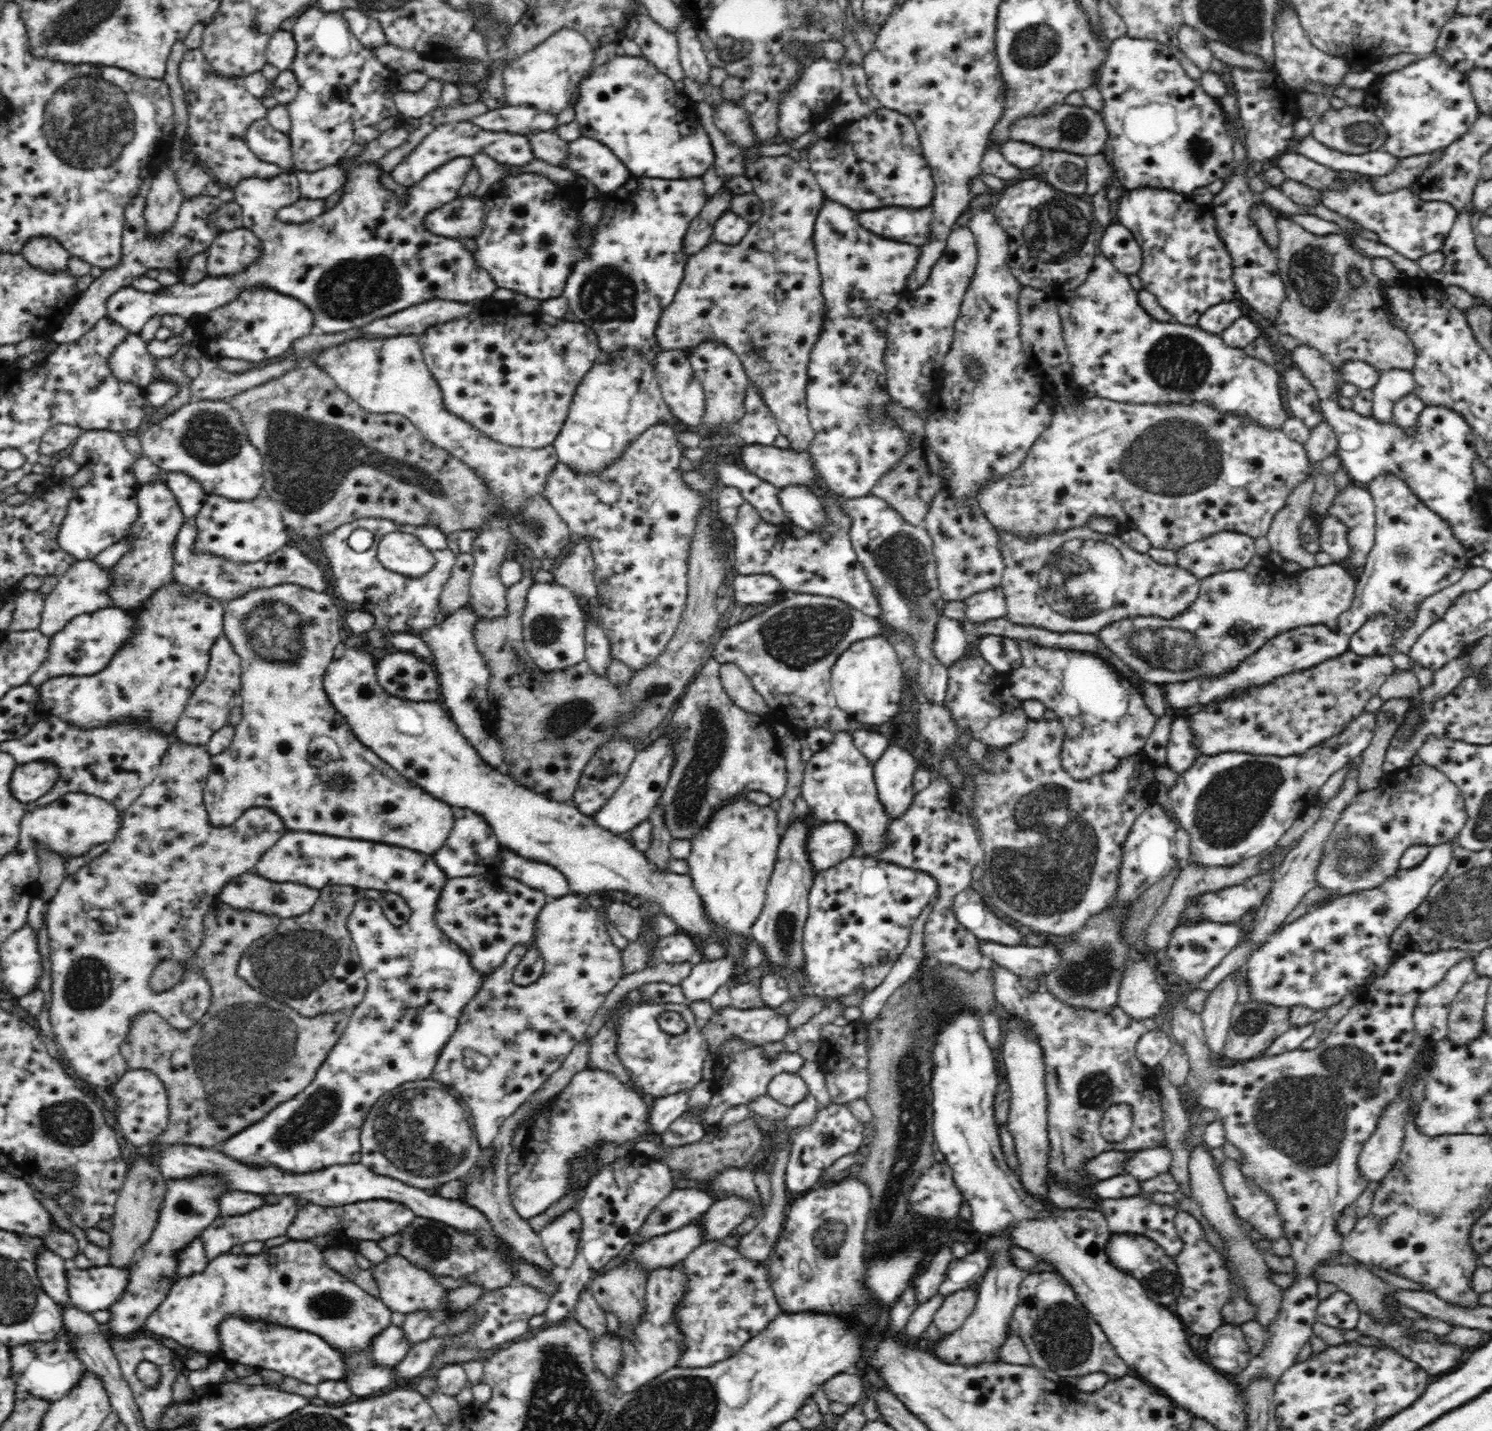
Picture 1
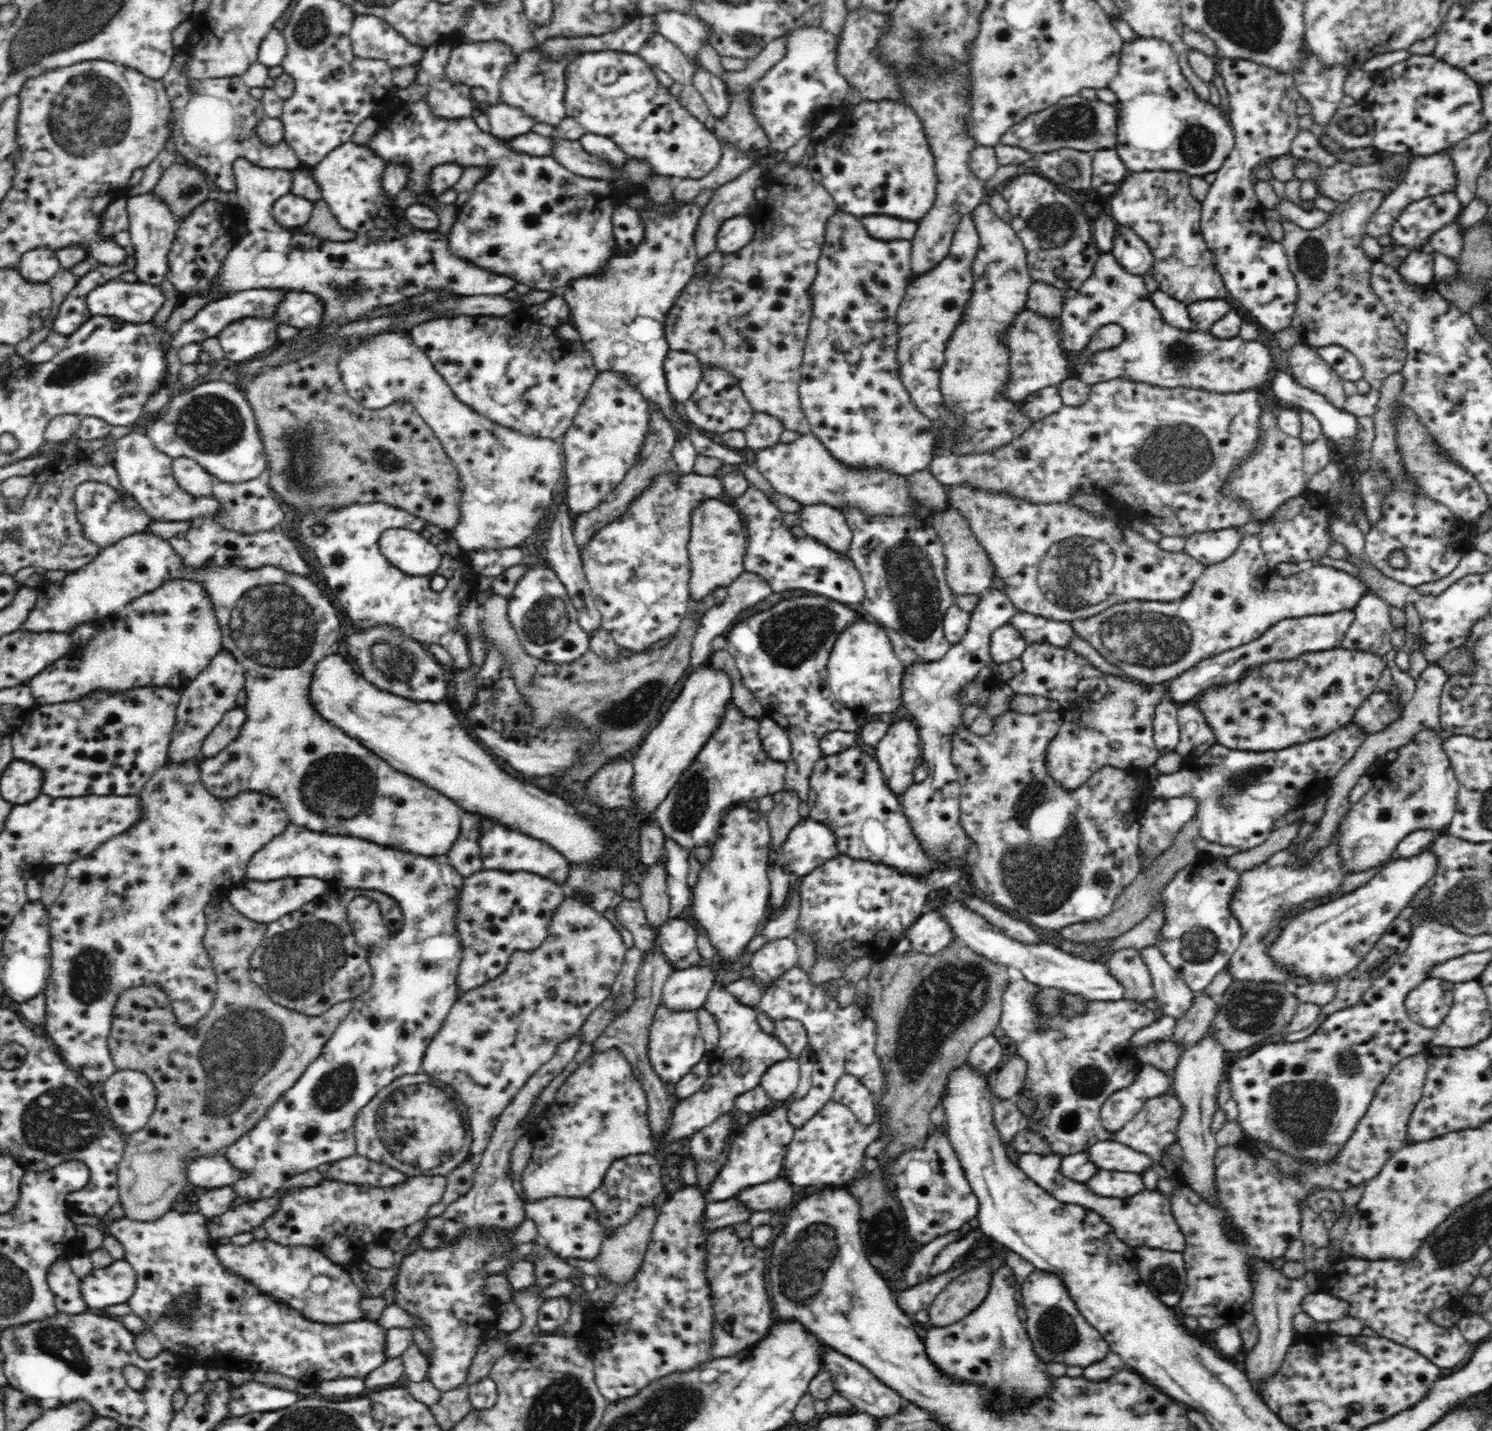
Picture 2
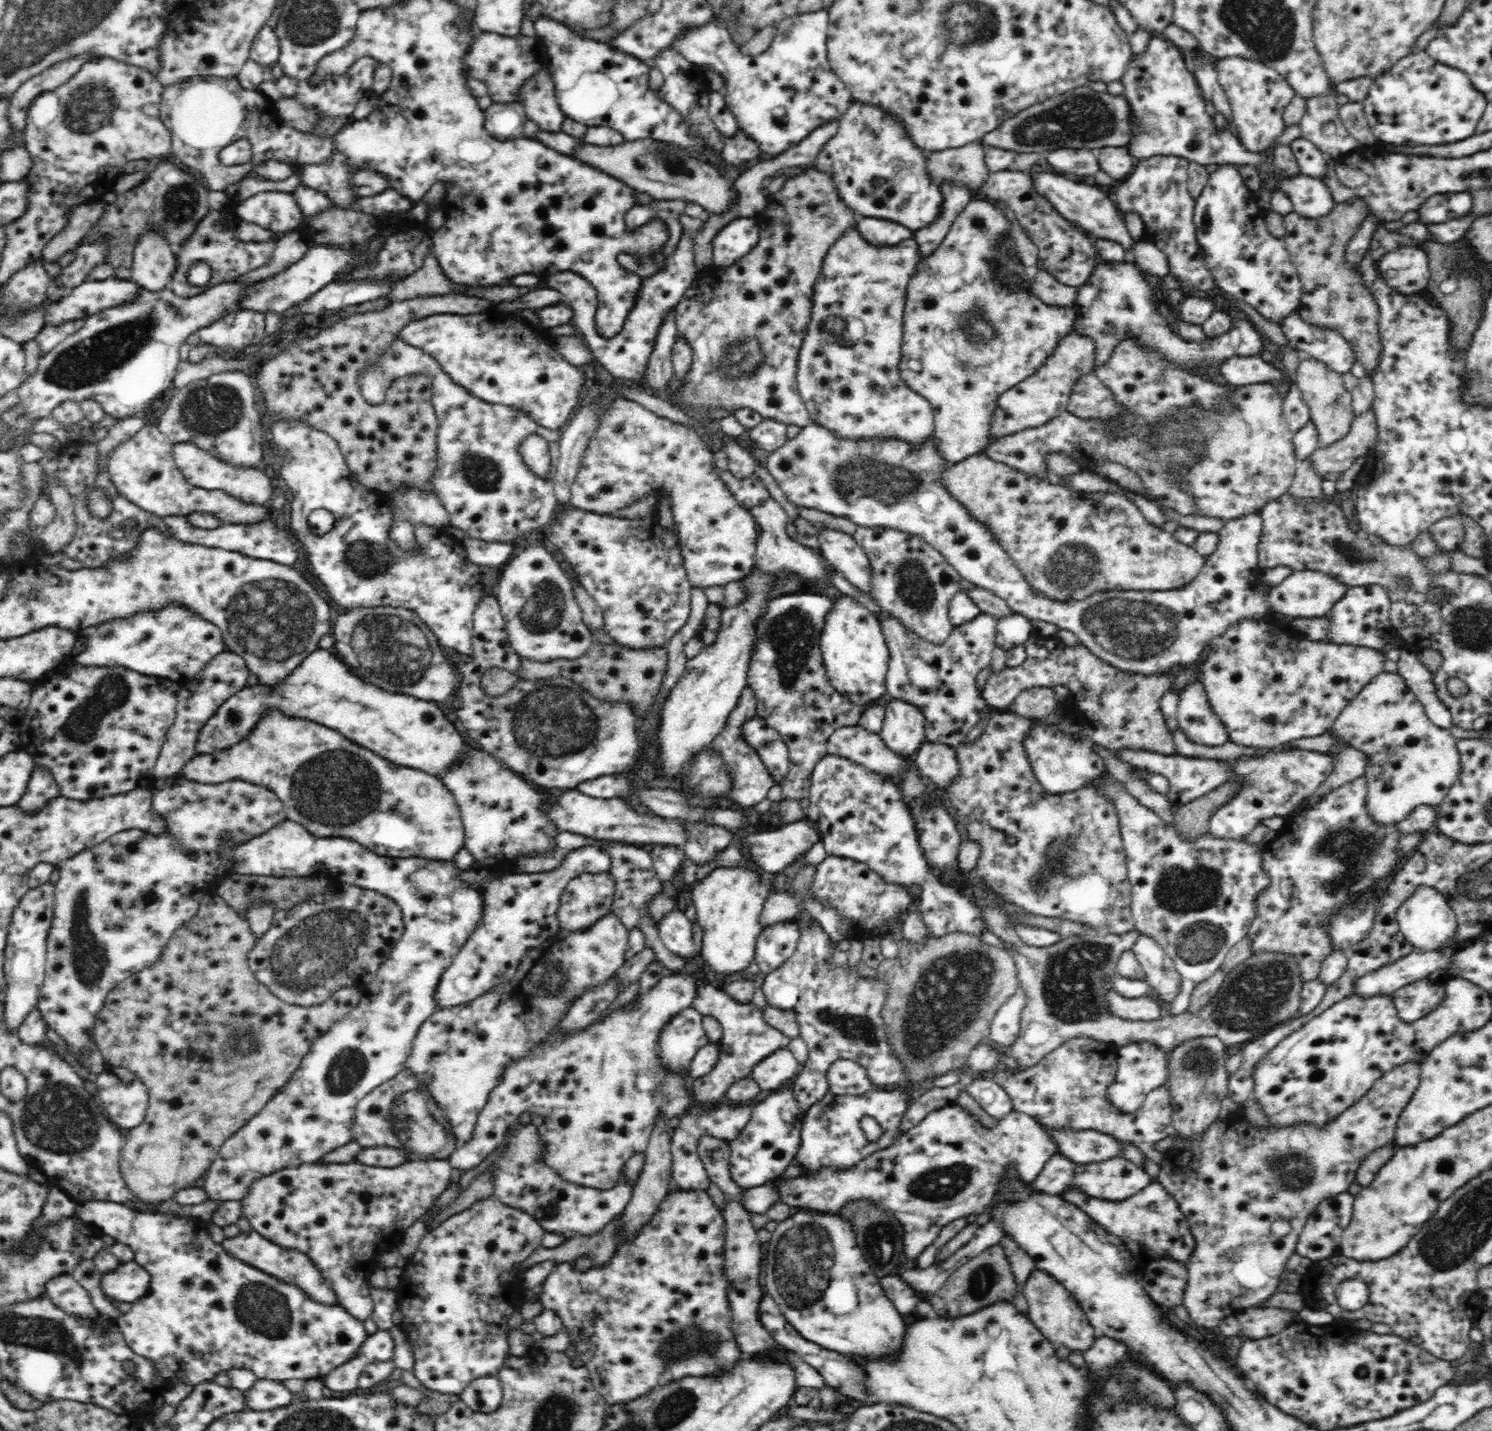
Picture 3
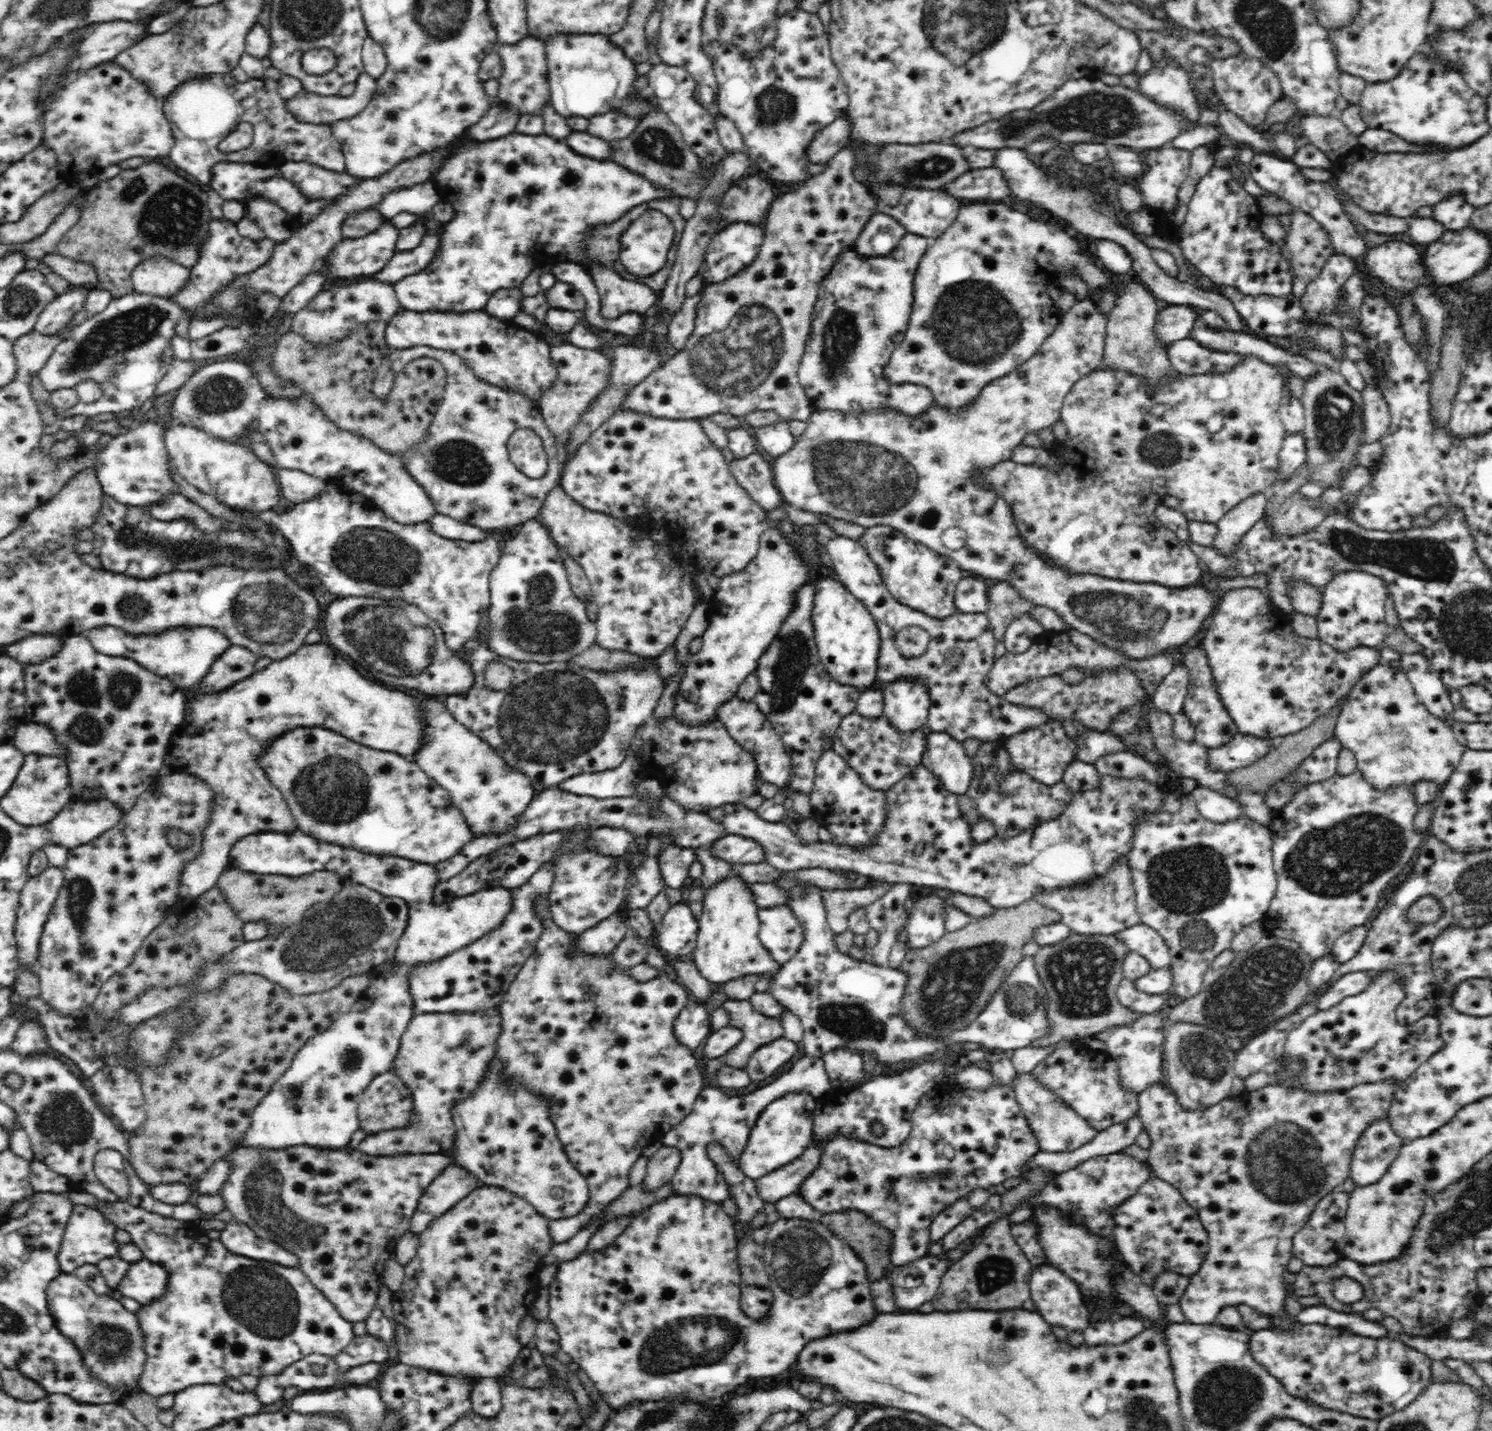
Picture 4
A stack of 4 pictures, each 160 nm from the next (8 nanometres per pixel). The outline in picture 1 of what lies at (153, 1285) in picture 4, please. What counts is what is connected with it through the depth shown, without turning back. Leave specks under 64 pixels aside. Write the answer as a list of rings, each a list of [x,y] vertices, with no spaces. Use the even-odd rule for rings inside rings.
[[[70,1264],[66,1272],[66,1291],[70,1304],[82,1312],[107,1310],[121,1298],[129,1282],[128,1268],[102,1266],[81,1270]]]

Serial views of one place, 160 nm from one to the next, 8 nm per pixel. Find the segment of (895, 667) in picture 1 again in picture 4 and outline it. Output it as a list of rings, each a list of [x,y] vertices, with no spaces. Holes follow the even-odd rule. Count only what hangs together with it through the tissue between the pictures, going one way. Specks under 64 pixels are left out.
[[[827,577],[818,579],[815,585],[814,606],[811,610],[811,624],[814,627],[814,637],[818,648],[821,664],[826,673],[843,686],[852,686],[860,691],[870,687],[880,686],[878,680],[878,656],[880,654],[879,630],[874,617],[867,606],[859,601],[840,581],[836,578]]]

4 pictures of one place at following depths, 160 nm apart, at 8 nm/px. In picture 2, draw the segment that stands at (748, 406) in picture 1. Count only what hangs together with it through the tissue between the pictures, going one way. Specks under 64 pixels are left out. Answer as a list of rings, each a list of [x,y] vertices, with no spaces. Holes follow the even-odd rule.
[[[754,412],[752,420],[742,430],[747,439],[747,446],[755,451],[780,443],[780,435],[784,432],[782,423],[766,413]]]

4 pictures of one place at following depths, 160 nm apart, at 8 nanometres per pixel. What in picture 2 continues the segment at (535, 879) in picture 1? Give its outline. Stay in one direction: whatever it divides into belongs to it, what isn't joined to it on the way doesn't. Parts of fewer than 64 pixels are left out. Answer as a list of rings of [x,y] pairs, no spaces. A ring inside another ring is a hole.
[[[484,817],[481,820],[479,848],[481,848],[483,868],[486,870],[530,871],[530,873],[552,879],[552,881],[558,882],[558,885],[565,887],[569,873],[568,861],[564,855],[558,853],[558,850],[548,843],[534,840],[524,833],[508,829],[508,827],[498,825]]]

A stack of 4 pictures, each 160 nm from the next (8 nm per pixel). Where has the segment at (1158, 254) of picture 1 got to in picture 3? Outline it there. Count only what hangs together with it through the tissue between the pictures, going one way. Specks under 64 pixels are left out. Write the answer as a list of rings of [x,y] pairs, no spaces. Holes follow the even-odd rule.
[[[1154,155],[1136,162],[1134,171],[1122,180],[1116,194],[1112,196],[1122,215],[1134,213],[1141,216],[1145,227],[1142,240],[1152,243],[1168,259],[1168,273],[1180,281],[1179,289],[1184,295],[1193,291],[1211,291],[1216,287],[1215,278],[1207,269],[1205,258],[1196,240],[1193,210],[1196,200],[1187,190],[1190,173],[1193,172],[1186,158],[1181,156]]]

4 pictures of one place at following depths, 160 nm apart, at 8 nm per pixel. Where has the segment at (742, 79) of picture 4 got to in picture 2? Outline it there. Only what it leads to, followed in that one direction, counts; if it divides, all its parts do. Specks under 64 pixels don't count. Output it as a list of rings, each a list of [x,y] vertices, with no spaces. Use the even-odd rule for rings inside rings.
[[[661,10],[654,20],[656,32],[671,40],[689,59],[697,58],[702,42],[708,43],[710,29],[696,15]],[[818,26],[794,29],[786,34],[786,52],[782,58],[766,70],[766,74],[762,78],[758,78],[750,85],[750,93],[753,93],[753,98],[750,98],[750,101],[753,101],[755,118],[767,133],[769,147],[772,150],[784,152],[794,146],[802,136],[810,134],[826,115],[836,112],[845,101],[850,85],[838,72],[837,64],[835,64],[836,44],[834,35],[820,30]]]

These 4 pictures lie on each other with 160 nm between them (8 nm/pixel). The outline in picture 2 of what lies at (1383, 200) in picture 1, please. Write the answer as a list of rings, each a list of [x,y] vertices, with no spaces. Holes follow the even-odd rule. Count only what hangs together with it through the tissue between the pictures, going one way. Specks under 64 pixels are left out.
[[[1455,192],[1411,203],[1398,214],[1388,234],[1390,244],[1406,247],[1408,252],[1424,250],[1436,232],[1456,220],[1460,208]]]

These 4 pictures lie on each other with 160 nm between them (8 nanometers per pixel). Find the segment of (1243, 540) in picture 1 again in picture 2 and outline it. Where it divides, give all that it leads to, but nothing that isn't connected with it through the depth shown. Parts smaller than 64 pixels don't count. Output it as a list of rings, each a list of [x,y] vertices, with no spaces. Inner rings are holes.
[[[1238,528],[1202,531],[1189,536],[1183,549],[1187,555],[1207,567],[1234,554],[1243,536]]]

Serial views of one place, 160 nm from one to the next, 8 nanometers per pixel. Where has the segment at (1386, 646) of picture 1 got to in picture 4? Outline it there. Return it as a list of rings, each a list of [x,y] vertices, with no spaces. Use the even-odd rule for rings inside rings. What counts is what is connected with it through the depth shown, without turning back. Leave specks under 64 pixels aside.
[[[1348,571],[1338,573],[1322,587],[1321,609],[1315,616],[1318,638],[1336,651],[1348,653],[1358,647],[1380,648],[1390,636],[1386,625],[1386,599],[1388,592],[1380,577],[1368,572]]]

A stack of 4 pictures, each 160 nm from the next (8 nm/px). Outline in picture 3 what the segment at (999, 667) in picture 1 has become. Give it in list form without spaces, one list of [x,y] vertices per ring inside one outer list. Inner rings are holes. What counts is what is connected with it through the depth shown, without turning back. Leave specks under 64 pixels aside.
[[[1014,612],[997,619],[996,632],[995,646],[1005,652],[1016,646],[1025,646],[1027,640],[1034,634],[1031,620]]]

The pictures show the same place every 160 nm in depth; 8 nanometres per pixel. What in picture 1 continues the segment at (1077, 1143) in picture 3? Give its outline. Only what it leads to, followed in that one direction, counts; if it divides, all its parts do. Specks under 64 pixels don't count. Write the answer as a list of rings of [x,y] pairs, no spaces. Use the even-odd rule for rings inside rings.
[[[1155,1147],[1136,1151],[1136,1154],[1126,1162],[1125,1169],[1140,1182],[1170,1173],[1172,1164],[1174,1164],[1172,1152],[1167,1147]]]

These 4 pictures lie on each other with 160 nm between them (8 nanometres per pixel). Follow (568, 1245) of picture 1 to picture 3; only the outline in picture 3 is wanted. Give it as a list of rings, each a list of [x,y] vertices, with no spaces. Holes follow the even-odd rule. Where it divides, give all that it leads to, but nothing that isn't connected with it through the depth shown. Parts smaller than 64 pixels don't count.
[[[520,1126],[518,1130],[510,1130],[506,1134],[508,1140],[508,1148],[506,1152],[498,1158],[498,1162],[494,1164],[494,1196],[498,1201],[516,1209],[522,1209],[526,1213],[532,1215],[544,1228],[545,1232],[551,1232],[562,1235],[564,1241],[570,1240],[577,1236],[592,1236],[600,1232],[607,1224],[622,1214],[625,1206],[632,1197],[633,1188],[618,1183],[610,1191],[600,1191],[592,1188],[575,1186],[561,1180],[546,1163],[539,1162],[541,1155],[544,1153],[543,1147],[540,1145],[540,1138],[536,1126]]]

